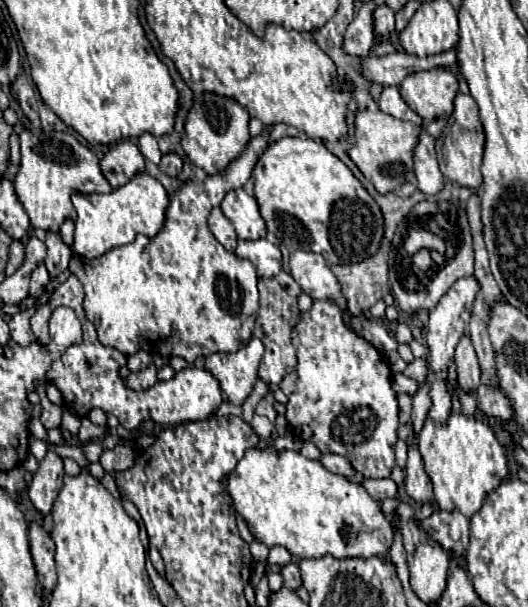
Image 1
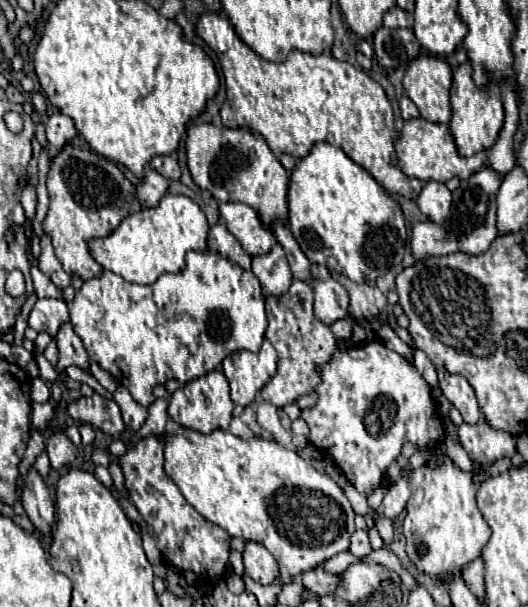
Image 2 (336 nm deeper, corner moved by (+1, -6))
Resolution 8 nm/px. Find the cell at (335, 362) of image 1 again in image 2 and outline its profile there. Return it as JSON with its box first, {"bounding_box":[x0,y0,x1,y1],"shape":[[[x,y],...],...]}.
{"bounding_box":[301,341,443,495],"shape":[[[369,341],[349,349],[335,349],[331,361],[327,361],[327,365],[319,365],[319,379],[319,385],[313,389],[319,395],[317,403],[309,409],[301,409],[301,417],[311,431],[309,439],[321,453],[325,451],[323,455],[337,463],[349,483],[363,495],[381,485],[387,467],[399,457],[405,441],[413,441],[417,447],[423,447],[433,445],[443,435],[441,421],[433,411],[431,387],[417,373],[413,363],[405,361],[395,351],[389,351],[379,341]]]}

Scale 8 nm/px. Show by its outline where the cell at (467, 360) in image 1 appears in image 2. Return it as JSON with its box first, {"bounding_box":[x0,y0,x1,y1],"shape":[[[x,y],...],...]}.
{"bounding_box":[437,367,481,425],"shape":[[[443,367],[437,369],[437,375],[439,375],[439,387],[443,395],[453,403],[455,409],[461,411],[465,423],[475,425],[481,419],[481,411],[479,411],[475,391],[471,389],[469,381],[463,375],[447,373]]]}

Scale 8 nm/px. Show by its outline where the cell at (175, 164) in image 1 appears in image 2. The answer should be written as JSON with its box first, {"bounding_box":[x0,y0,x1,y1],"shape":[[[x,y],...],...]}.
{"bounding_box":[151,155,181,179],"shape":[[[157,155],[151,159],[151,169],[155,169],[157,173],[161,173],[165,179],[179,179],[181,177],[181,169],[179,163],[173,155]]]}

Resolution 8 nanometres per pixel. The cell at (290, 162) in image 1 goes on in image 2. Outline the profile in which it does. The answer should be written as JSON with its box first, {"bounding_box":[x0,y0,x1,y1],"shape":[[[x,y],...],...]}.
{"bounding_box":[289,143,407,281],"shape":[[[315,143],[313,149],[297,161],[289,177],[289,229],[311,263],[325,265],[329,271],[345,275],[351,281],[373,281],[399,265],[407,245],[407,227],[399,203],[341,149],[329,143]]]}

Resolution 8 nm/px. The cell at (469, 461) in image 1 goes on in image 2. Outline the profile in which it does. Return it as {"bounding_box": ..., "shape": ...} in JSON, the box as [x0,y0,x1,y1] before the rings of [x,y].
{"bounding_box":[403,457,491,579],"shape":[[[443,457],[435,467],[429,463],[417,467],[411,475],[411,487],[413,493],[403,519],[409,559],[419,571],[437,579],[443,579],[445,573],[461,571],[469,561],[481,555],[483,545],[491,537],[491,529],[479,513],[475,499],[479,487],[475,471],[463,471],[451,457]]]}

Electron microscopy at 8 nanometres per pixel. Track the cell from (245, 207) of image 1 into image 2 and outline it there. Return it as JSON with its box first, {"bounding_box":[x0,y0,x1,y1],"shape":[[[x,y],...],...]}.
{"bounding_box":[219,203,275,255],"shape":[[[221,203],[219,213],[227,231],[243,245],[249,255],[263,255],[273,247],[275,235],[263,225],[255,209],[249,205]]]}

